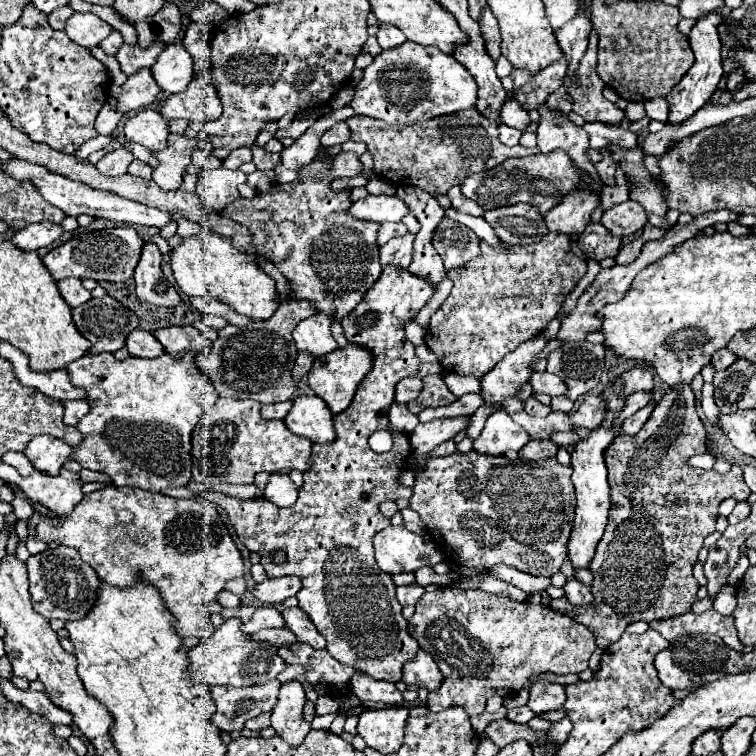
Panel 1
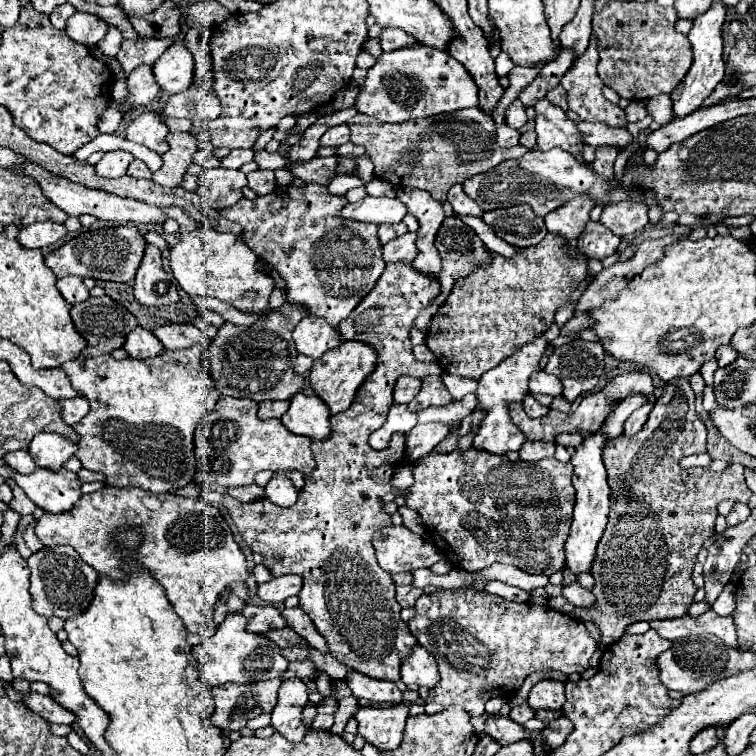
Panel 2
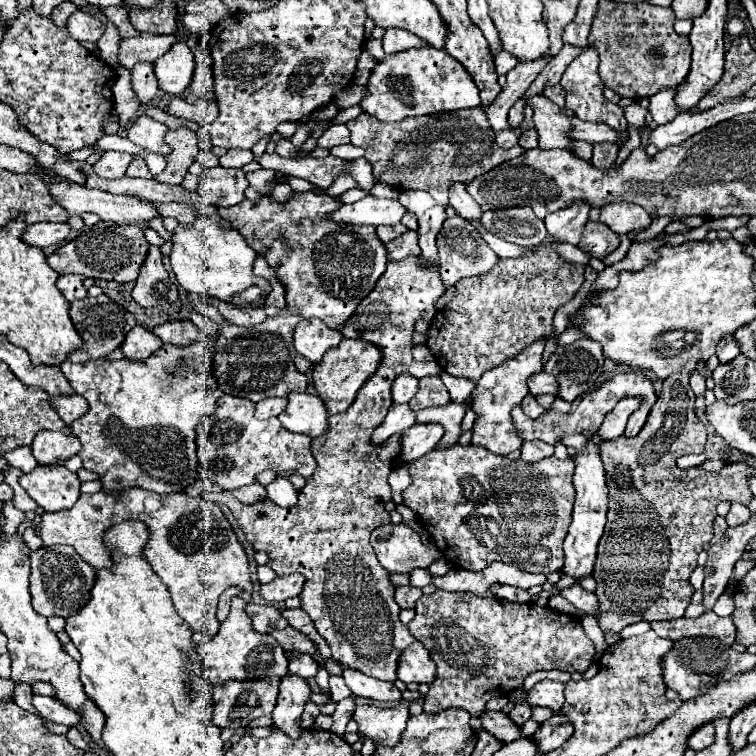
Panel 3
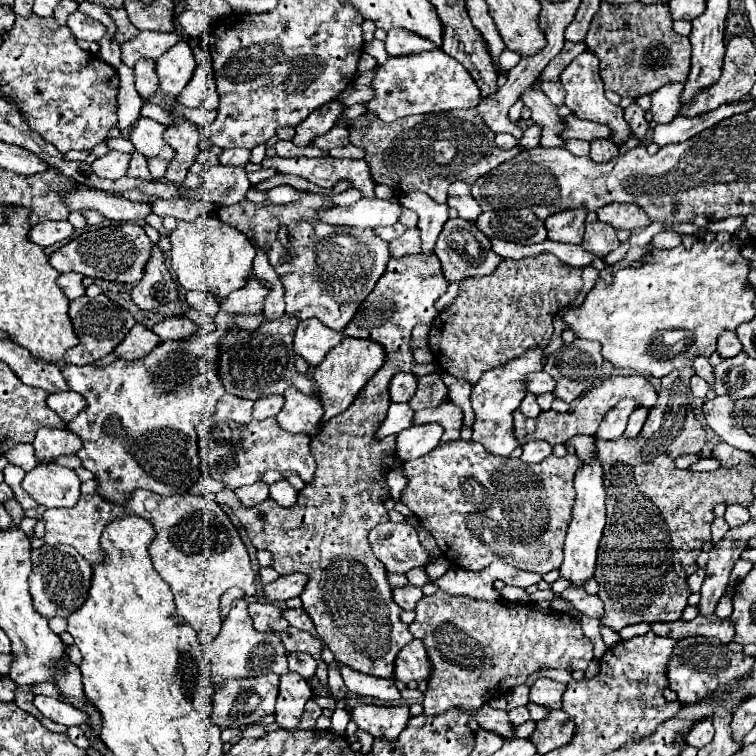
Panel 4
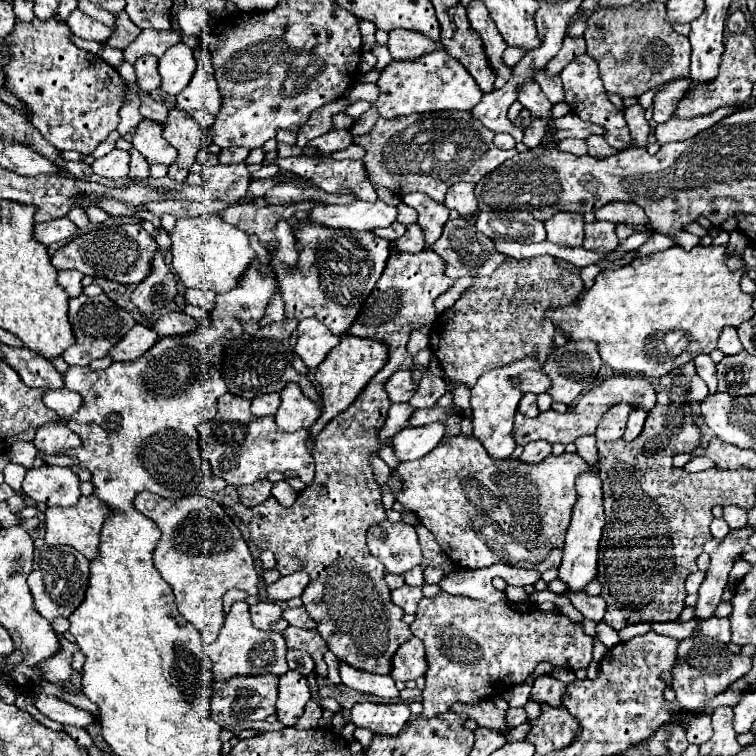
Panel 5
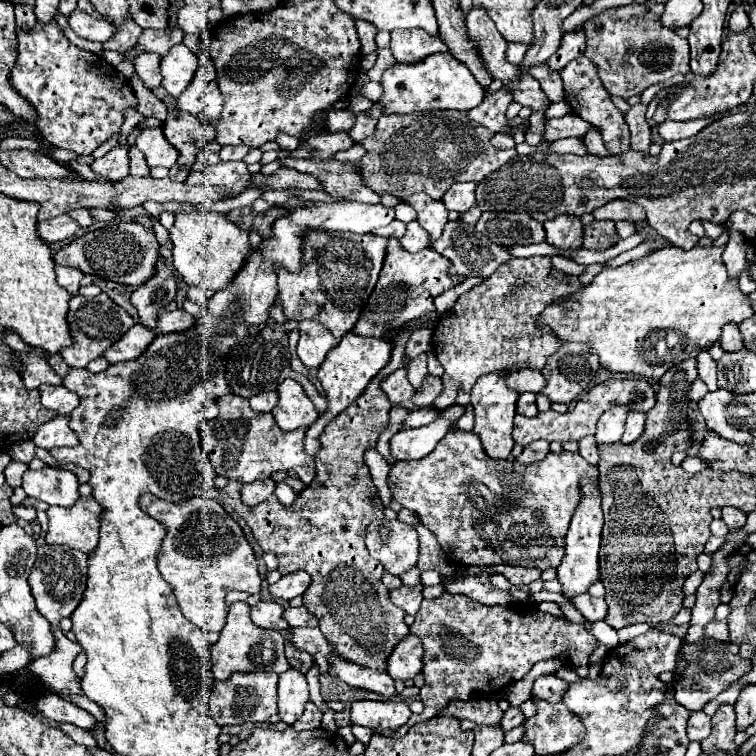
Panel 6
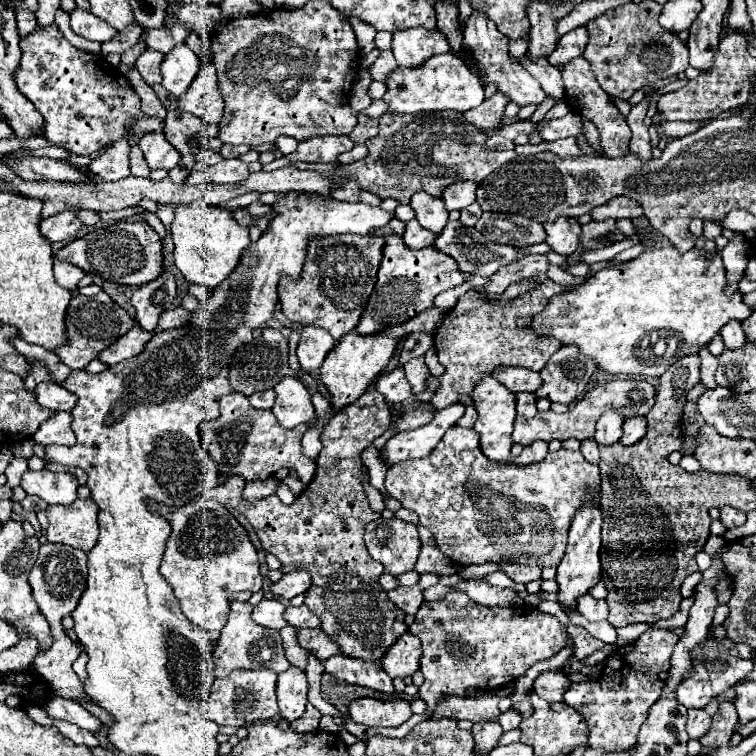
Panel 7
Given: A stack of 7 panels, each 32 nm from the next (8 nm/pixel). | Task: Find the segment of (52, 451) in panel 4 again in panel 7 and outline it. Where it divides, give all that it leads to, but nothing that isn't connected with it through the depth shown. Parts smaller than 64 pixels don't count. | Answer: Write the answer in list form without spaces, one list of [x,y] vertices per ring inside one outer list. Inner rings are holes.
[[[56,412],[52,418],[48,418],[44,424],[40,424],[38,432],[32,438],[42,446],[48,446],[48,444],[72,446],[76,442],[76,436],[70,428],[70,422],[72,422],[70,412]]]

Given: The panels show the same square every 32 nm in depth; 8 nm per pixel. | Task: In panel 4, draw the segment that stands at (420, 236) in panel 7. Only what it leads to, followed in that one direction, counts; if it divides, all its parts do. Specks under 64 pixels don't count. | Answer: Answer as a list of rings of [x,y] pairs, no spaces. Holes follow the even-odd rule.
[[[408,228],[400,238],[390,242],[390,256],[402,258],[406,254],[420,254],[420,230],[418,228]]]

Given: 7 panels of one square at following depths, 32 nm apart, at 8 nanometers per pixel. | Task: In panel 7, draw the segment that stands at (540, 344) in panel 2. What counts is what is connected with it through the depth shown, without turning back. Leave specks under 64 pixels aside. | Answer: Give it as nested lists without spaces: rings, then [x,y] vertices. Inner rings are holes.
[[[486,376],[484,380],[480,380],[472,392],[472,400],[474,400],[474,408],[478,410],[478,420],[476,420],[476,432],[480,434],[480,448],[484,452],[484,456],[488,456],[488,460],[492,462],[508,462],[510,460],[510,448],[512,448],[512,424],[516,418],[516,410],[514,410],[514,394],[504,388],[504,384],[500,384],[496,378]]]

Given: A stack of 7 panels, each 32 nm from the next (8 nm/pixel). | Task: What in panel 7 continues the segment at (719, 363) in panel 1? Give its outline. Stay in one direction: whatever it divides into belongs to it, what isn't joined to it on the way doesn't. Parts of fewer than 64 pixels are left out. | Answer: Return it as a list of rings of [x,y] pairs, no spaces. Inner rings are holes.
[[[730,320],[724,328],[722,328],[722,340],[726,348],[740,348],[746,342],[744,336],[744,328],[740,320]]]

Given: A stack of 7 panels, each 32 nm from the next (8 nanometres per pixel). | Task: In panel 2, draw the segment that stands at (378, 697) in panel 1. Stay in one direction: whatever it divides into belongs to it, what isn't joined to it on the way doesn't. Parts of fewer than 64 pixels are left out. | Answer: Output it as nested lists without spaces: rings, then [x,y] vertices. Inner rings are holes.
[[[352,670],[352,672],[348,672],[346,684],[356,698],[364,698],[364,700],[372,700],[372,702],[392,702],[392,704],[402,702],[402,692],[396,688],[394,682],[372,680],[372,678]]]

